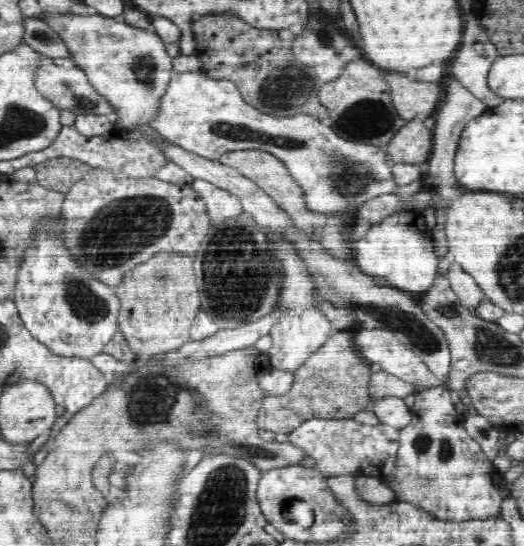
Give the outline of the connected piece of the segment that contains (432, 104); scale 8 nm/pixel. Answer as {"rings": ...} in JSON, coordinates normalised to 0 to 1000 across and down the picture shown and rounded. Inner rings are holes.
{"rings":[[[769,134],[731,139],[746,161],[750,194],[769,220],[786,220],[796,211],[823,212],[834,203],[844,176],[830,150],[781,148]]]}

